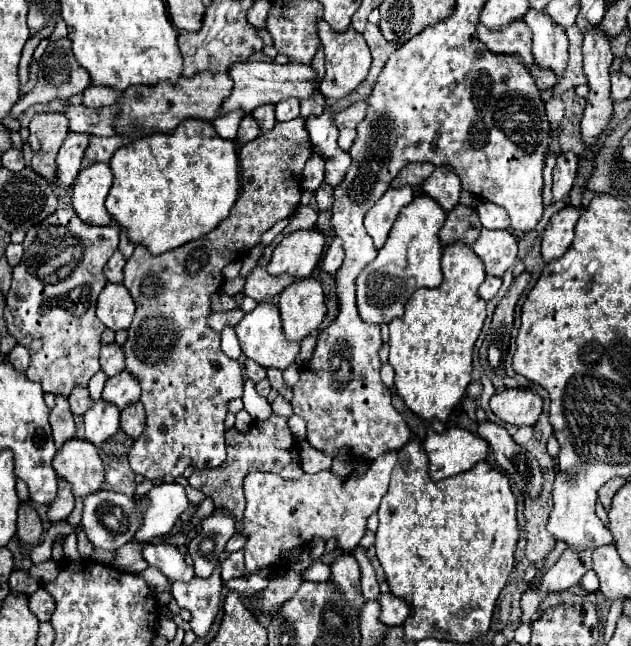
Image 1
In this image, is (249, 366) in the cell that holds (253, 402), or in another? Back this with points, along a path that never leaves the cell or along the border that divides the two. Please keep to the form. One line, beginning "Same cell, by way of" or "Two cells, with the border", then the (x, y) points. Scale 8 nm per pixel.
Two cells, with the border (245, 379), (253, 380), (256, 383)

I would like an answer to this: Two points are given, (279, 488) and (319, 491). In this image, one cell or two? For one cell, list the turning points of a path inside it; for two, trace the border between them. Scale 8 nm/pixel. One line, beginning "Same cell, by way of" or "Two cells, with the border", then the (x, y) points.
Same cell, by way of (299, 489)

